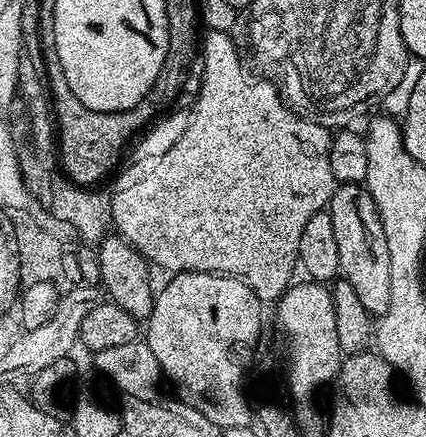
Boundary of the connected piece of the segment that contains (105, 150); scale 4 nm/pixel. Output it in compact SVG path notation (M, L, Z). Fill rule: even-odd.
M42 65L43 72L48 76L46 89L50 94L51 112L54 114L55 136L58 138L59 168L63 176L73 185L85 187L99 186L99 181L107 173L116 169L120 156L126 153L130 143L122 143L116 137L118 119L114 113L99 113L82 104L72 94L66 83L66 71L59 65Z

